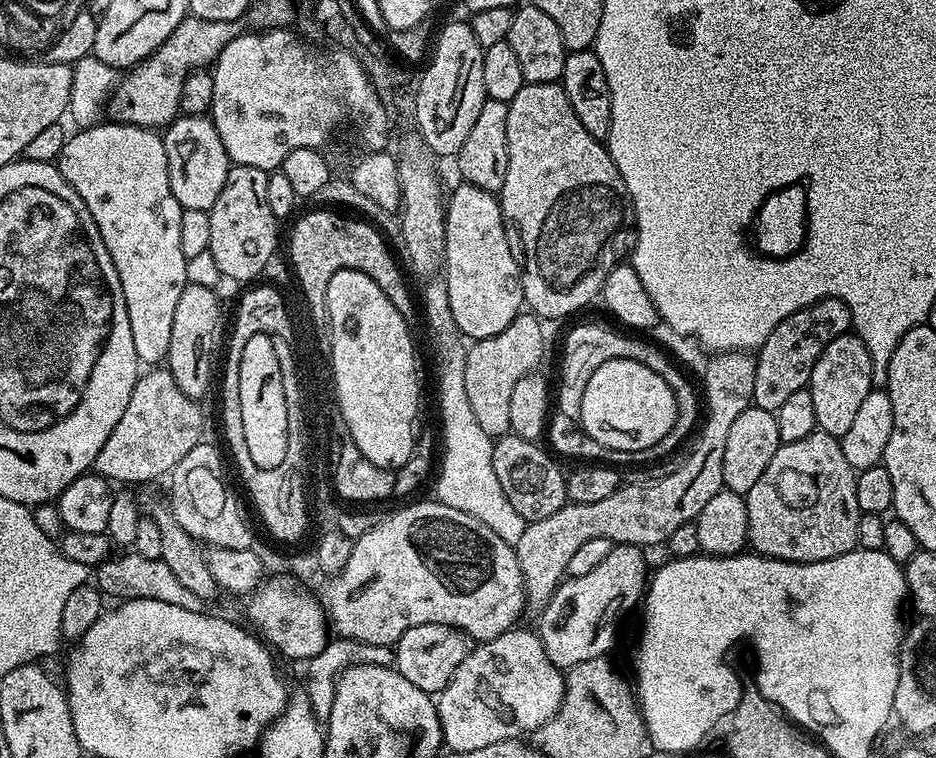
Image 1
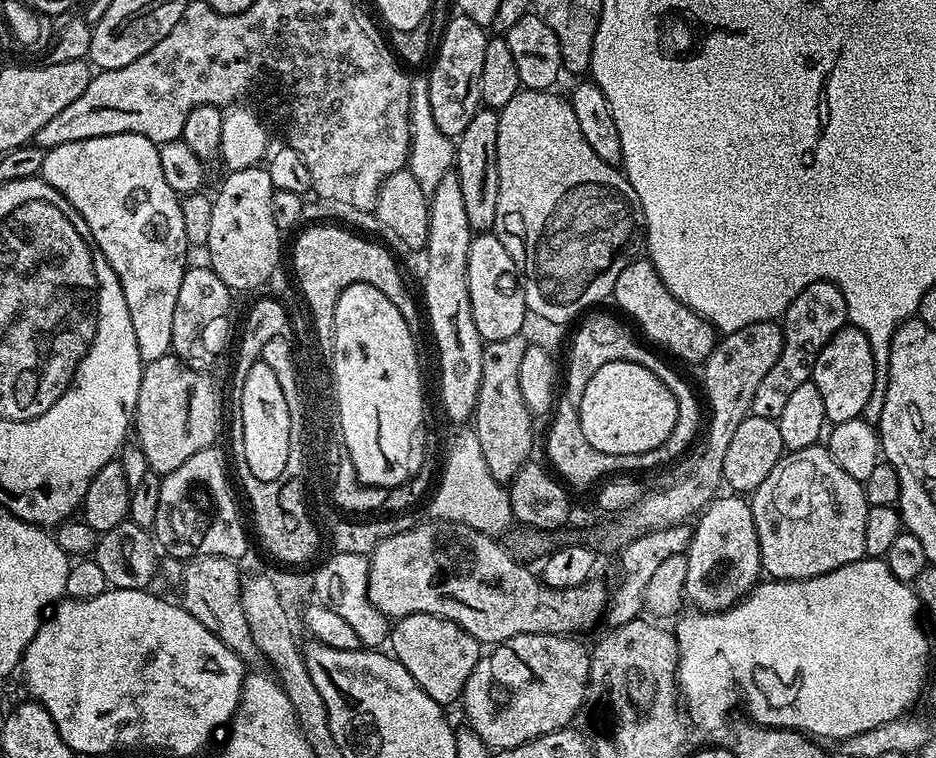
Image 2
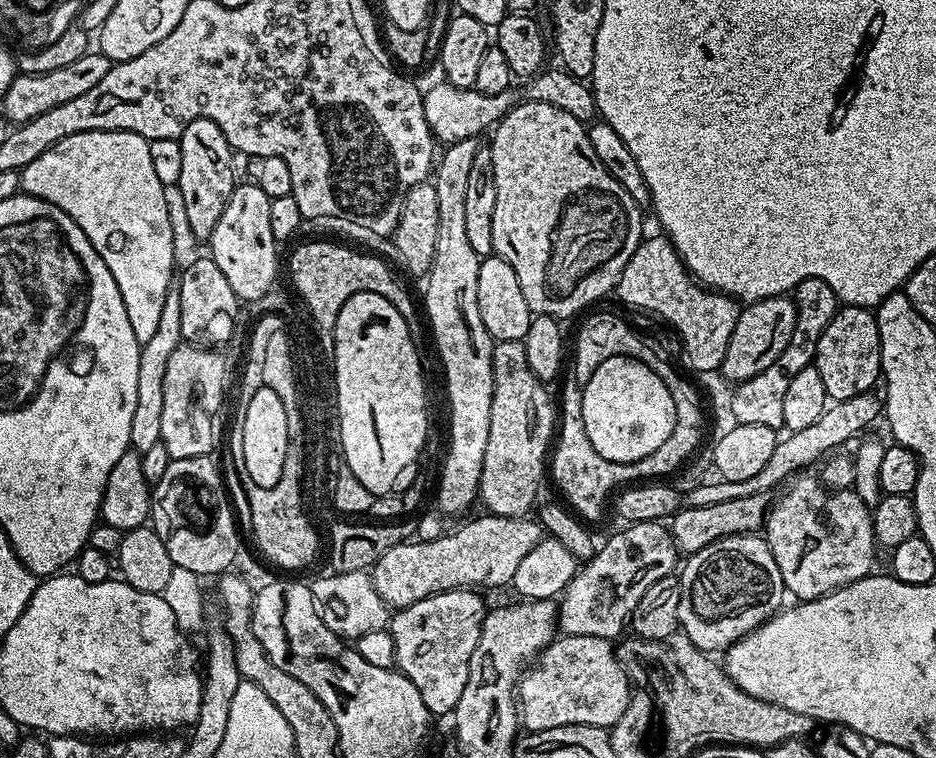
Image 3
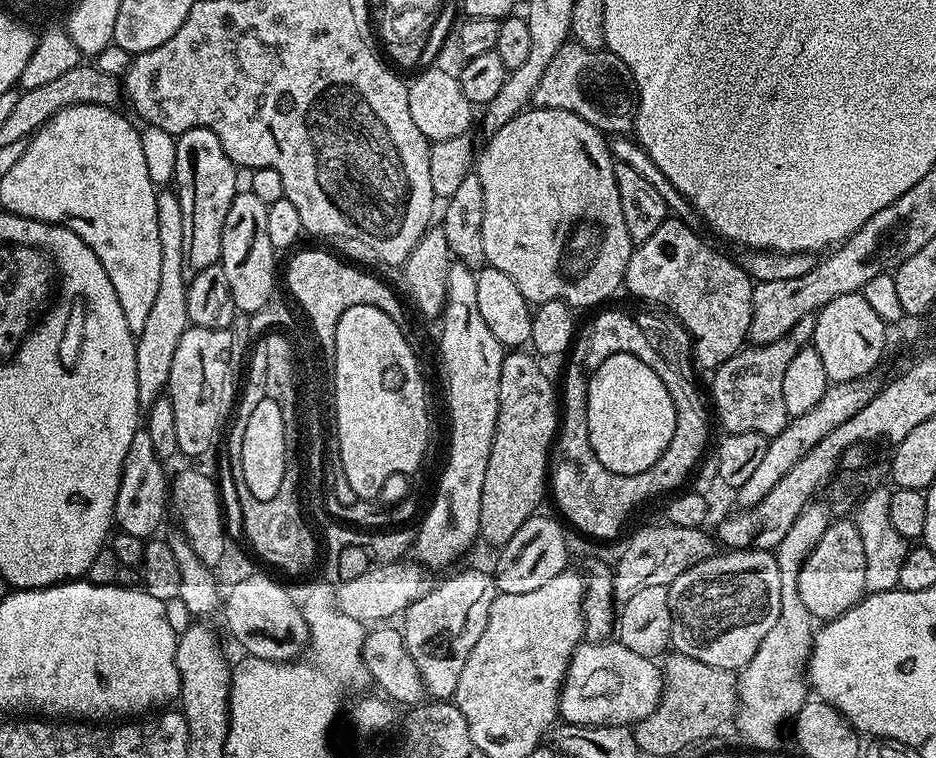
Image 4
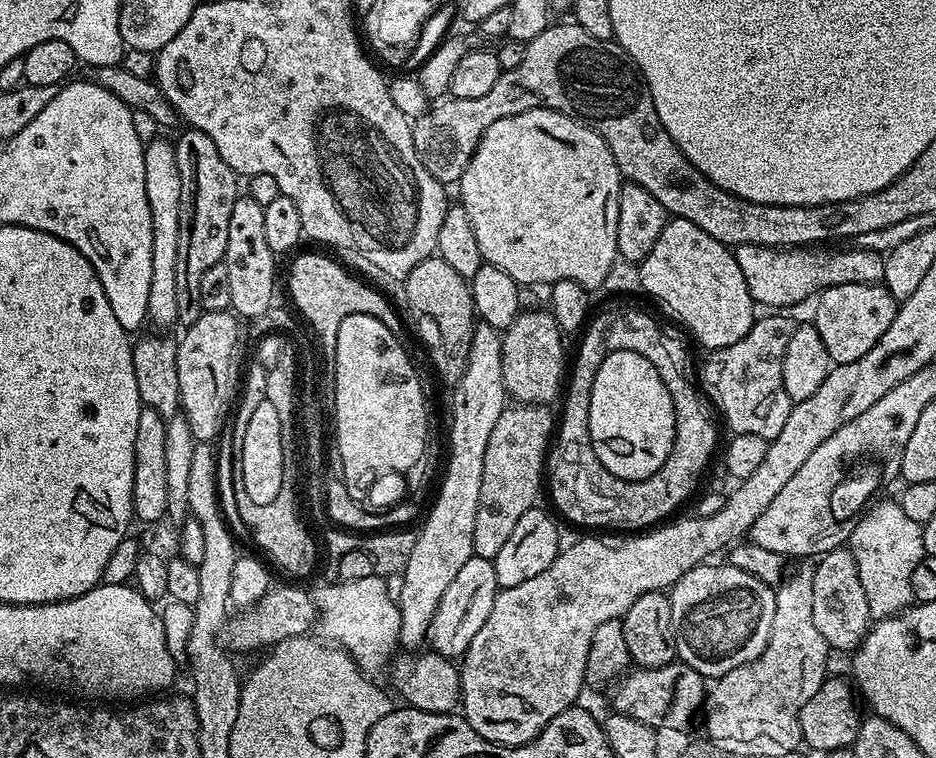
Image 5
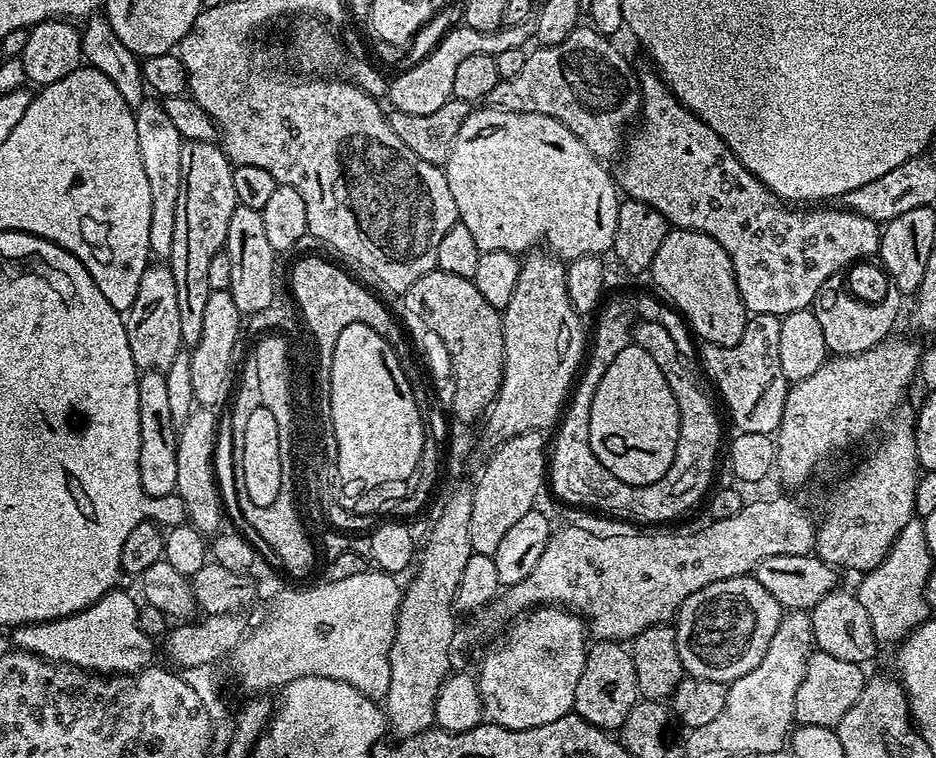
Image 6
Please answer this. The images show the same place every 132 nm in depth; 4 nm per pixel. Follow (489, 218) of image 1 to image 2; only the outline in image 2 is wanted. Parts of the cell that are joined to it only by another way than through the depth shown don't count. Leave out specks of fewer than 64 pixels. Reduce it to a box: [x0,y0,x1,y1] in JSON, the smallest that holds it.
[466,234,529,340]

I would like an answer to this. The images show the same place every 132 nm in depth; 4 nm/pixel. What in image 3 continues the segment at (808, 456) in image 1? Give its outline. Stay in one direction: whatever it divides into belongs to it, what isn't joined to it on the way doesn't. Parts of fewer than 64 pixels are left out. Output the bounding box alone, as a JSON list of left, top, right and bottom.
[766,474,878,602]

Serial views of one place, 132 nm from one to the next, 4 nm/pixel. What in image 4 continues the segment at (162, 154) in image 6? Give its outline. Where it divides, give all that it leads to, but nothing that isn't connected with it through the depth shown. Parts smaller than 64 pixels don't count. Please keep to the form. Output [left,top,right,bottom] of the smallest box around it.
[135,188,190,409]

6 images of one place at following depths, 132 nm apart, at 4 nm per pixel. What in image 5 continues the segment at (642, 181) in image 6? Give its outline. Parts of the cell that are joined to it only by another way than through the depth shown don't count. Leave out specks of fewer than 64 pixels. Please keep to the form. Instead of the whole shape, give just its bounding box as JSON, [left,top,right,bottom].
[734,244,884,310]

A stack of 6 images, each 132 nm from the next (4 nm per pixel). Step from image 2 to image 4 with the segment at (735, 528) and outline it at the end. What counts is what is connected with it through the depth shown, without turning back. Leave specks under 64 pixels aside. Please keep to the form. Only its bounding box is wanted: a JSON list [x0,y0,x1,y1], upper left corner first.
[669,548,782,673]

